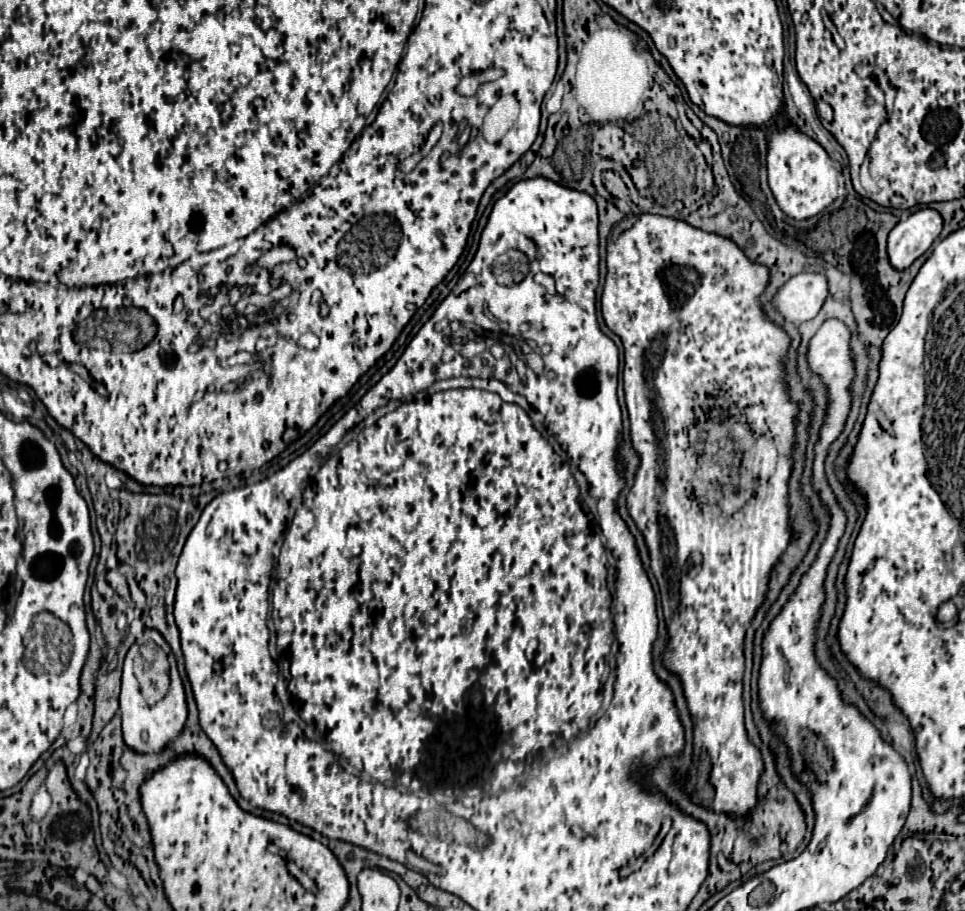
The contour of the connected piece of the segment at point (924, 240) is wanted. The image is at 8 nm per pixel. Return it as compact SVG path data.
M923 208L901 220L887 236L889 264L897 270L909 268L925 250L931 248L933 240L939 236L943 220L937 210Z

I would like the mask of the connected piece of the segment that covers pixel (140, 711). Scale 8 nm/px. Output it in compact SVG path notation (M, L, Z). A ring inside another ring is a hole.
M145 630L143 638L137 638L135 644L129 648L129 654L127 654L125 666L123 666L123 684L121 684L119 702L121 702L121 716L123 716L123 738L125 738L125 744L129 748L133 748L135 752L159 752L169 740L173 740L175 736L179 736L183 732L185 718L187 718L185 690L183 690L183 684L181 684L181 678L179 678L171 648L157 630ZM145 644L153 646L153 650L169 652L169 690L157 704L149 704L143 698L143 694L139 690L139 680L135 678L135 670L133 670L135 660L139 656L139 650L143 650Z

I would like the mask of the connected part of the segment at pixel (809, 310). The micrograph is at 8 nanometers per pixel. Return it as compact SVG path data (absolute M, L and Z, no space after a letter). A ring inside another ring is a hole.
M797 274L777 290L773 306L789 322L807 322L821 310L827 290L829 284L823 274Z

